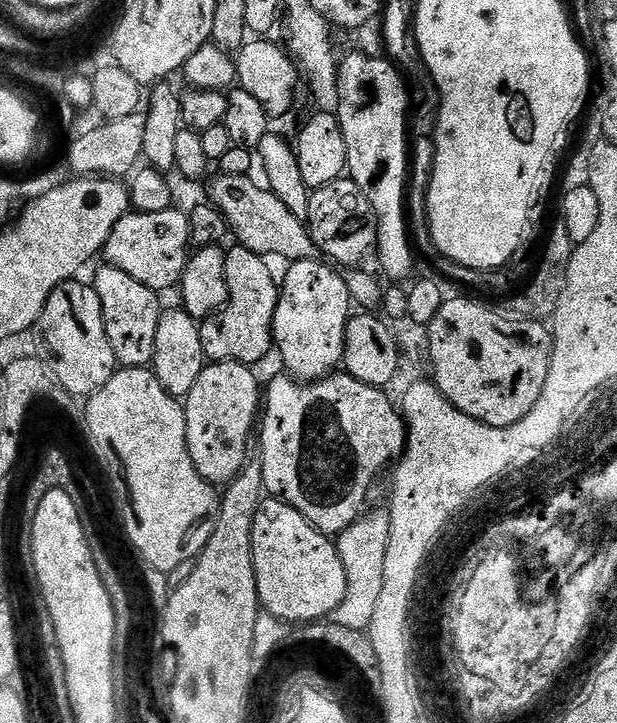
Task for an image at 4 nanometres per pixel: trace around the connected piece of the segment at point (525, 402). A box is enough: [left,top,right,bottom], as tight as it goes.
[426,299,552,428]

